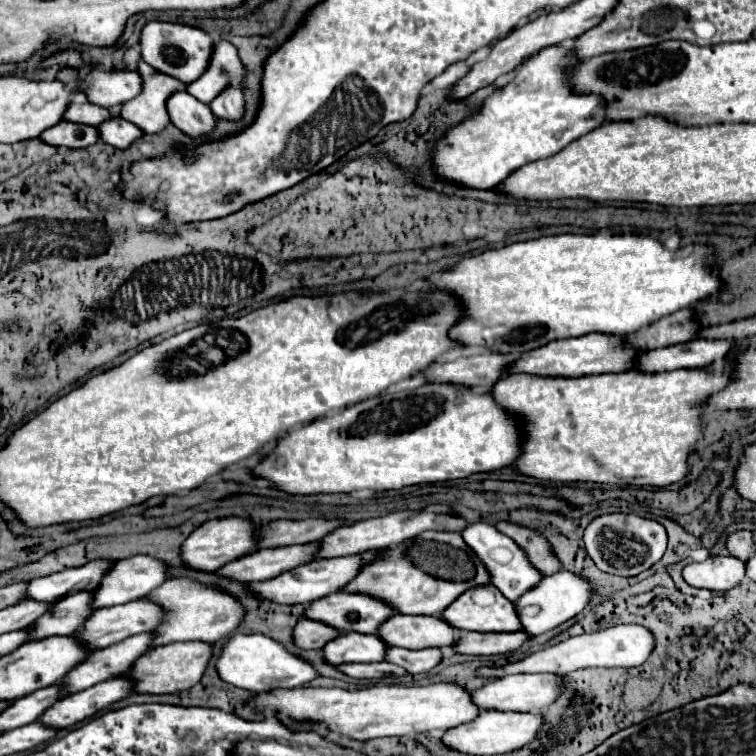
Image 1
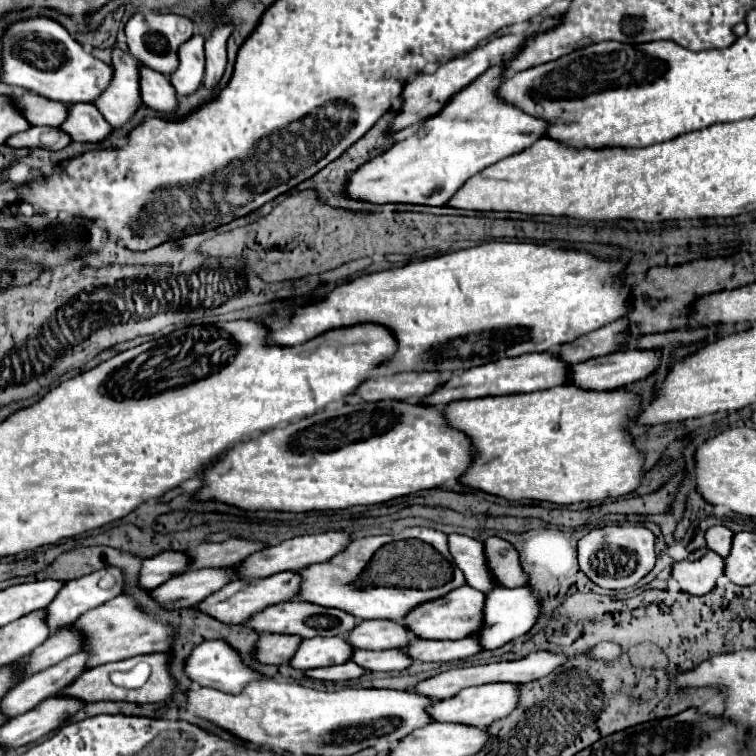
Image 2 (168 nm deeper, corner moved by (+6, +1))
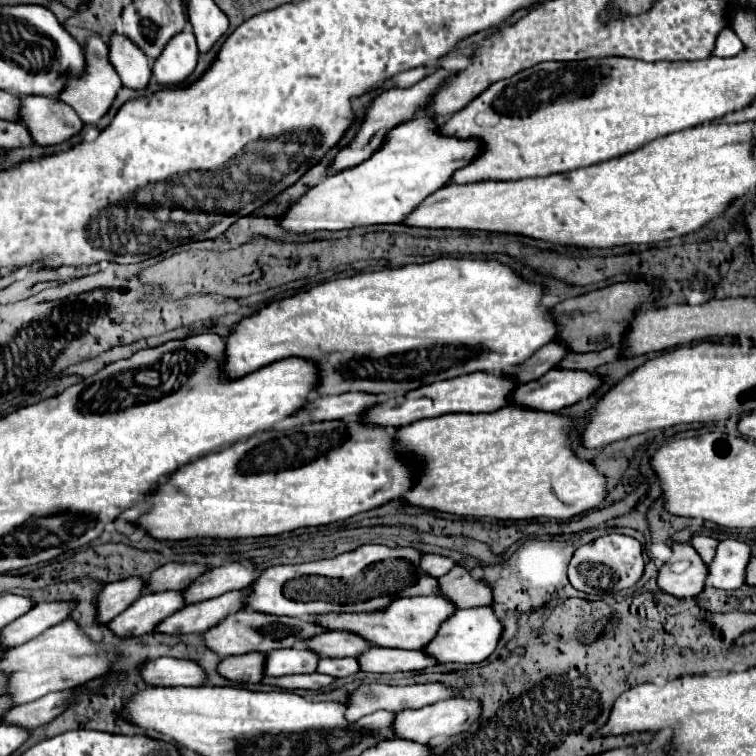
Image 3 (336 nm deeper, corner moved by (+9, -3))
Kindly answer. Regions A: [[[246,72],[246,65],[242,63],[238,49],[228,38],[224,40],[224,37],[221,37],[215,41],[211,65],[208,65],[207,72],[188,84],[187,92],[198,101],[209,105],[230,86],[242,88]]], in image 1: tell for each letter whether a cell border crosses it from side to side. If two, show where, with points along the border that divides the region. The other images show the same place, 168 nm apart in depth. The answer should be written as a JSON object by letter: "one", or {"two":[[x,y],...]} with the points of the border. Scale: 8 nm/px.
{"A":"one"}

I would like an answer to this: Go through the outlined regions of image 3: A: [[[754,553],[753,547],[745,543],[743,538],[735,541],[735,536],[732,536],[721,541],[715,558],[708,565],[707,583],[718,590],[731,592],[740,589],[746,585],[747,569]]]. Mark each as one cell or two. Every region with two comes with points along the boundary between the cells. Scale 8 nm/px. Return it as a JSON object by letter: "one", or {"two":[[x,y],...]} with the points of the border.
{"A":"one"}

